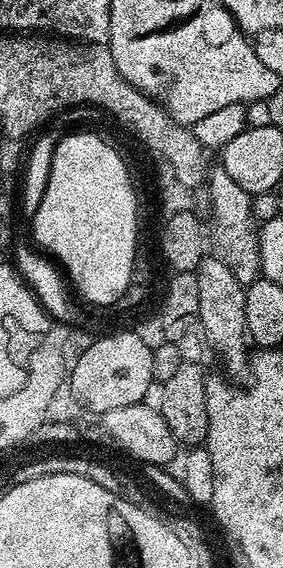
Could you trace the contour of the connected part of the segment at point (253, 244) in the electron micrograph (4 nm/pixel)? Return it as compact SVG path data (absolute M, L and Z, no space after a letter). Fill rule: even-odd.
M221 164L214 165L207 176L209 200L213 210L215 228L211 232L211 246L214 255L220 258L235 274L241 285L251 284L260 275L260 250L258 231L252 214L252 196L230 178Z

